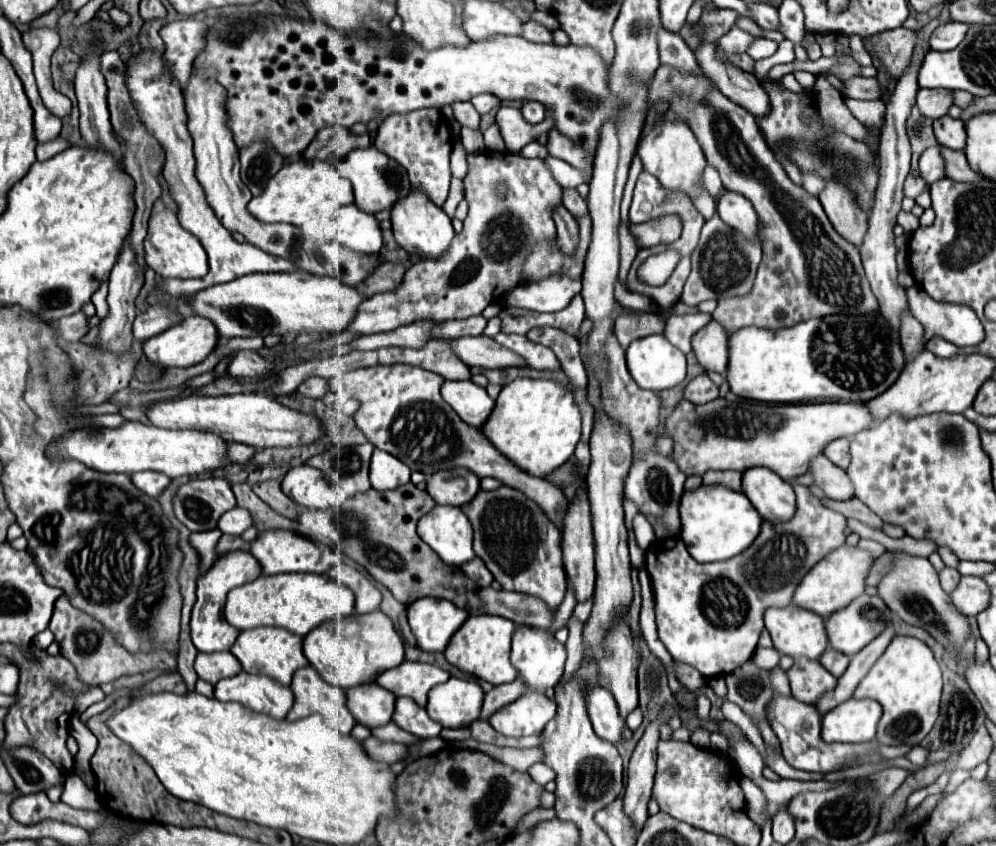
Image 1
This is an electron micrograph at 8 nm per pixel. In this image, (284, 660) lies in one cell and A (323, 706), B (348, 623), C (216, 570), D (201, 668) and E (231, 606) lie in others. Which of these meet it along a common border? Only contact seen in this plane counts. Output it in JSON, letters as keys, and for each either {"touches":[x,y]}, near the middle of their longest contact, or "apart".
{"A":{"touches":[295,671]},"B":{"touches":[304,653]},"C":{"touches":[234,641]},"D":{"touches":[236,659]},"E":{"touches":[272,626]}}

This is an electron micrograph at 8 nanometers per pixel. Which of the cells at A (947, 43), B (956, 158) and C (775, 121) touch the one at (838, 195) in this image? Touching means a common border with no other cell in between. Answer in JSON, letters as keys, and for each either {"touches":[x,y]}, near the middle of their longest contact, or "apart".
{"A":"apart","B":"apart","C":{"touches":[850,191]}}

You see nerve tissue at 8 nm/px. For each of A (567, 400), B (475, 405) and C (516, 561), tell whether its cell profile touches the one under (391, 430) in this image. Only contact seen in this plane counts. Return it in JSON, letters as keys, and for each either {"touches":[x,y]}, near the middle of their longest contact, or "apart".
{"A":{"touches":[508,458]},"B":{"touches":[454,409]},"C":{"touches":[533,500]}}

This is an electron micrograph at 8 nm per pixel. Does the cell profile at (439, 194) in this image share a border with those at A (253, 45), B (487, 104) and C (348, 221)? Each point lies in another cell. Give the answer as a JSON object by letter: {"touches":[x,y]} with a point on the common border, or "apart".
{"A":{"touches":[407,112]},"B":"apart","C":"apart"}

